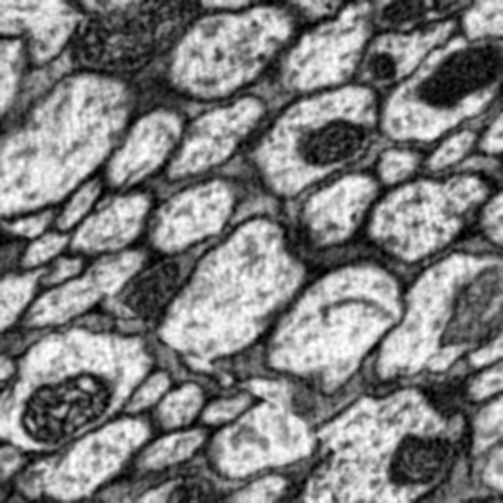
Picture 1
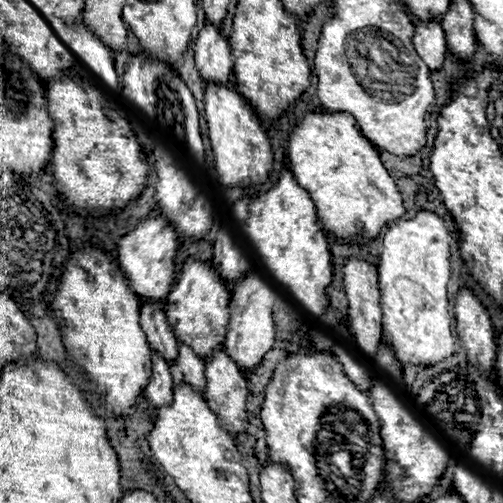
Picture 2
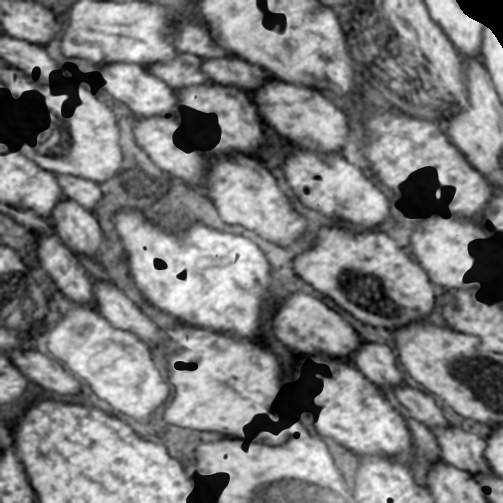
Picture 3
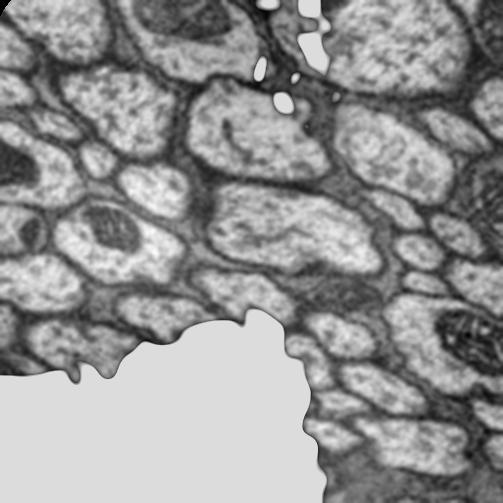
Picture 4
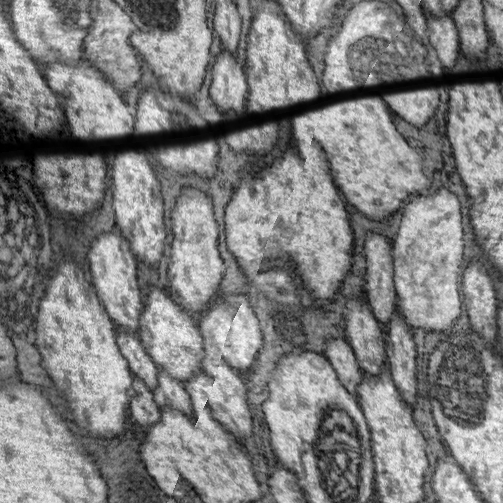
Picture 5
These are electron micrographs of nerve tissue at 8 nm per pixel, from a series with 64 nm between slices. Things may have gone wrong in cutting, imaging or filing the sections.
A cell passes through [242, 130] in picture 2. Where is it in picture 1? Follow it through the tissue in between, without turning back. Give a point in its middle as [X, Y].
[335, 213]

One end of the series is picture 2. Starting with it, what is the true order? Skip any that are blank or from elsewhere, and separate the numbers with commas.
2, 5, 3, 4, 1

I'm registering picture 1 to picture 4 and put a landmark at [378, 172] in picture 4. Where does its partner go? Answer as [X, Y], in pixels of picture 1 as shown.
[273, 413]

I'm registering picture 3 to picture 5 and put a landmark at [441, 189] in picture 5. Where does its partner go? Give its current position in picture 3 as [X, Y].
[156, 422]

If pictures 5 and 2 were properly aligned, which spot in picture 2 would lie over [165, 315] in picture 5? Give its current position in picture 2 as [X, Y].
[198, 293]

